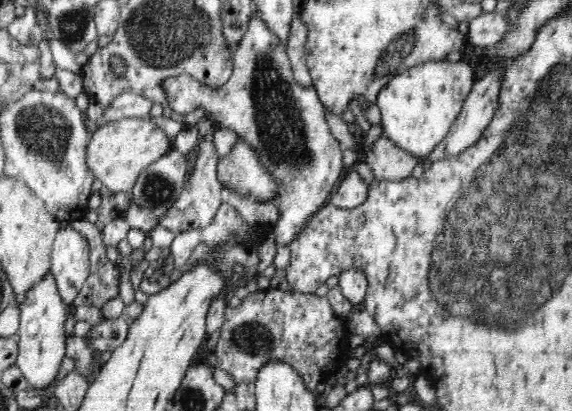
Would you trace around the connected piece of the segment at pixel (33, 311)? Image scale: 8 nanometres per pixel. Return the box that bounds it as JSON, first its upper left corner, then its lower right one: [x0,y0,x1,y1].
[16,273,68,392]

